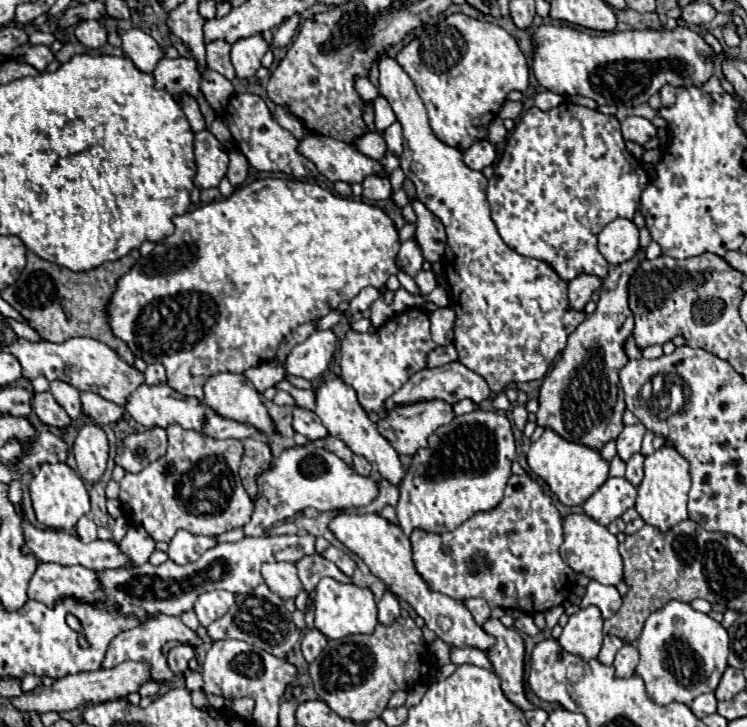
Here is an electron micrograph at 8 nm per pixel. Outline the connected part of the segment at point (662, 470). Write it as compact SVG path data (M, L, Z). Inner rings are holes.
M660 447L644 461L644 479L638 485L636 511L648 523L660 531L688 519L688 491L690 491L690 465L674 447Z

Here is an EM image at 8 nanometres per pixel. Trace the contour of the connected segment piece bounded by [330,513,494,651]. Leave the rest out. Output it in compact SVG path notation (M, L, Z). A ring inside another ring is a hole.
M340 513L330 523L330 529L336 535L336 539L342 541L350 551L354 551L372 569L372 573L376 573L390 587L390 591L396 597L408 601L412 605L412 609L426 621L428 629L432 629L444 643L448 643L448 645L468 645L468 647L476 647L476 649L482 649L482 651L486 651L486 649L490 649L494 645L494 639L480 625L474 623L470 611L464 607L462 601L456 601L456 599L452 599L448 595L442 595L442 593L430 589L430 585L416 571L414 559L412 559L410 539L404 537L404 533L402 533L402 529L398 525L388 523L386 519L382 519L376 513L374 515ZM438 615L450 617L452 627L446 618L438 617Z

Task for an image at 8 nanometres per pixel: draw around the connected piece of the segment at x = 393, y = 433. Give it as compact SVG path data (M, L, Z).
M422 401L390 411L386 419L378 421L378 429L400 455L414 455L428 445L432 431L452 419L452 405L444 401Z

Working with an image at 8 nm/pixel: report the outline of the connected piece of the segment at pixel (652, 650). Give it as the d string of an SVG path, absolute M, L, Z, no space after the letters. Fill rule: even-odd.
M670 601L654 611L638 639L640 663L636 673L644 679L648 695L658 705L680 701L690 705L698 695L718 687L730 655L730 637L724 625L706 613L692 609L690 603Z

